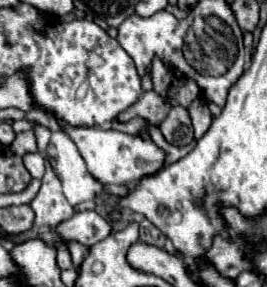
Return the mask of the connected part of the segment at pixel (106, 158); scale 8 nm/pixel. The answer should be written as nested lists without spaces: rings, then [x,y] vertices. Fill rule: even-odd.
[[[58,121],[58,123],[64,127],[64,131],[70,135],[70,139],[78,145],[78,151],[80,151],[82,159],[86,161],[88,171],[100,183],[104,183],[104,185],[109,187],[113,191],[112,194],[117,195],[117,198],[124,196],[123,191],[120,190],[124,188],[130,189],[144,175],[156,173],[166,161],[164,149],[160,149],[150,139],[144,139],[144,137],[138,137],[138,135],[120,133],[120,131],[110,129],[110,127],[70,127],[70,125],[64,125],[64,121]]]

